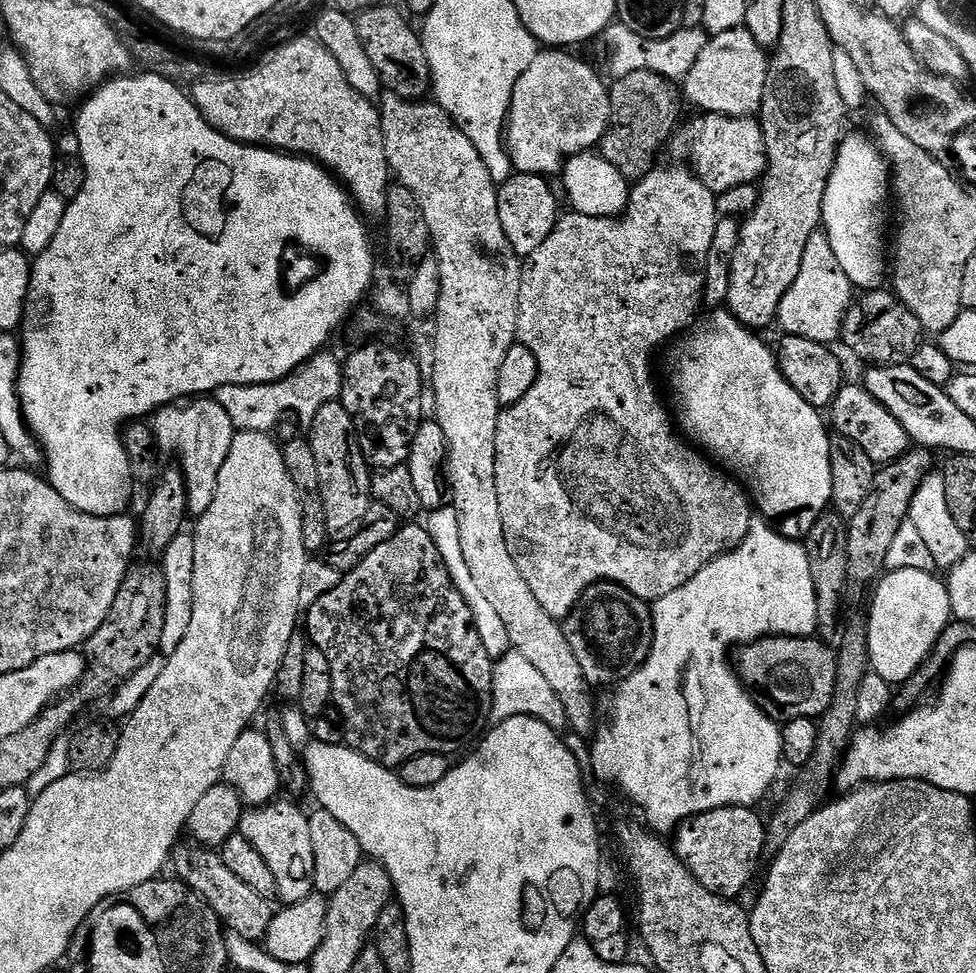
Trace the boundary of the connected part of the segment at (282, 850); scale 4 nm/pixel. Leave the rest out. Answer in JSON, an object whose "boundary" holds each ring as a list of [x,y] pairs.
{"boundary":[[[280,798],[271,804],[264,804],[261,808],[248,808],[244,817],[240,819],[238,829],[239,835],[244,836],[246,842],[250,842],[250,846],[254,846],[254,850],[258,850],[258,854],[262,854],[266,866],[270,866],[270,870],[274,874],[274,882],[278,882],[276,894],[279,903],[284,906],[302,902],[307,896],[313,895],[316,886],[314,882],[314,846],[310,843],[310,826],[308,825],[309,813],[303,812],[296,804],[299,803],[288,798]]]}

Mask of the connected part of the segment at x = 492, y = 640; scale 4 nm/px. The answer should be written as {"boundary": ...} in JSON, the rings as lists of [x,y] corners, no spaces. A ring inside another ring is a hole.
{"boundary":[[[450,504],[442,508],[433,509],[427,516],[426,527],[430,538],[438,548],[439,556],[443,560],[444,568],[451,576],[452,584],[462,594],[463,600],[470,606],[472,620],[478,630],[479,637],[486,652],[497,662],[493,665],[492,671],[492,706],[489,712],[489,725],[496,727],[502,721],[508,721],[512,717],[526,716],[550,726],[551,729],[562,732],[567,729],[568,719],[558,694],[554,693],[548,685],[546,678],[522,654],[511,650],[509,642],[509,631],[502,623],[502,618],[490,607],[490,602],[479,593],[478,586],[474,585],[474,578],[462,553],[461,538],[458,531],[457,512]],[[506,652],[508,654],[504,655]],[[500,657],[502,657],[500,659]]]}

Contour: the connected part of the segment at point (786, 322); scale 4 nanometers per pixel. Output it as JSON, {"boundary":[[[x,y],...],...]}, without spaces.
{"boundary":[[[817,230],[810,234],[810,242],[806,242],[798,278],[794,278],[794,284],[786,290],[780,302],[776,315],[781,328],[779,331],[798,338],[810,338],[810,342],[831,345],[832,340],[841,339],[844,315],[853,303],[854,289],[850,278],[846,278],[842,266],[838,266],[838,258],[834,258],[834,250],[830,250],[826,233]]]}

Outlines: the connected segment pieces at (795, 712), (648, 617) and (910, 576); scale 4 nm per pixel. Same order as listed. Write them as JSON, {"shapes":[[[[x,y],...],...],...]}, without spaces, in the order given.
{"shapes":[[[[763,636],[735,653],[734,671],[745,692],[770,719],[816,720],[830,706],[836,685],[836,654],[822,641],[807,636]]],[[[601,582],[584,591],[574,610],[562,621],[566,642],[582,666],[589,685],[619,685],[646,662],[652,649],[652,609],[620,584]]],[[[898,570],[888,572],[875,585],[876,597],[872,600],[872,609],[866,612],[868,663],[871,671],[894,686],[899,686],[922,666],[926,654],[930,654],[934,642],[938,642],[938,634],[942,634],[953,619],[948,585],[938,577],[922,570]]]]}

